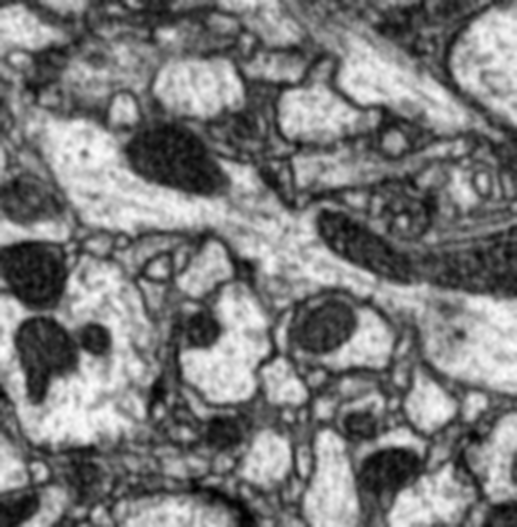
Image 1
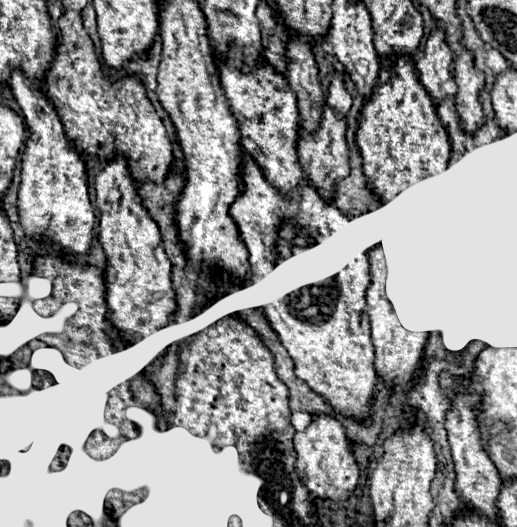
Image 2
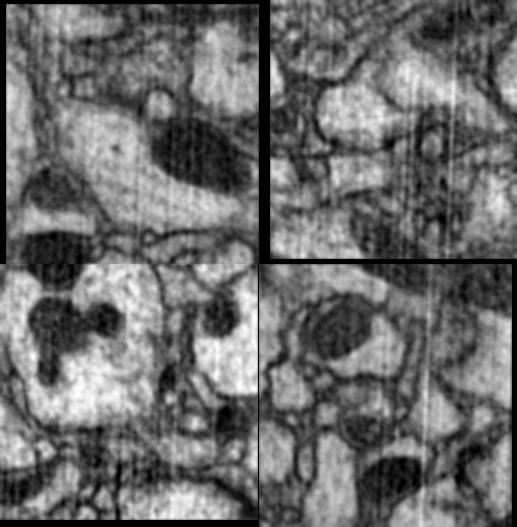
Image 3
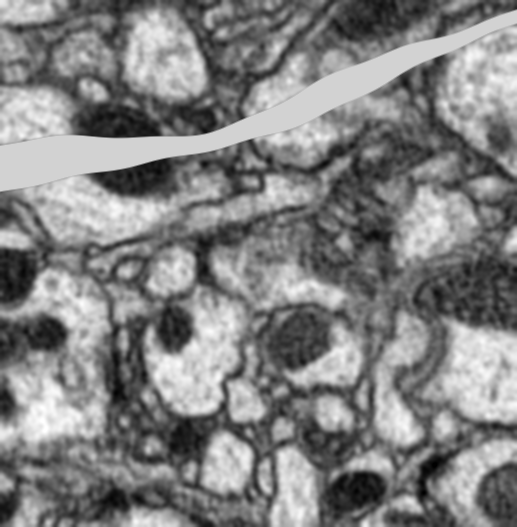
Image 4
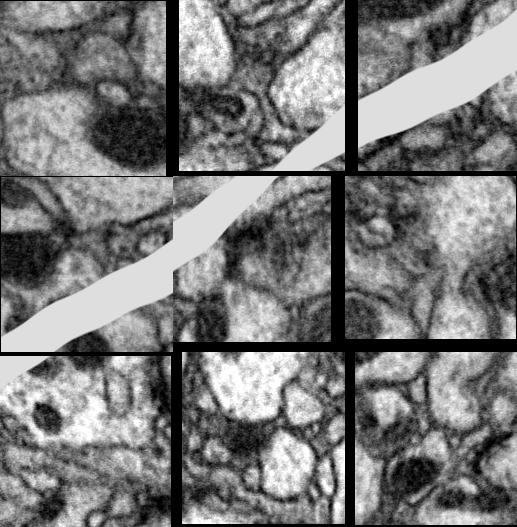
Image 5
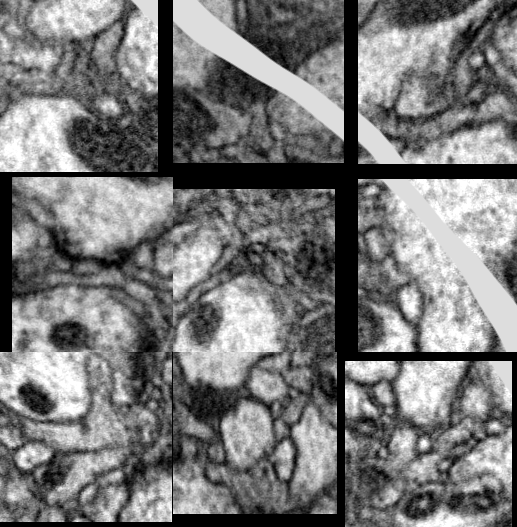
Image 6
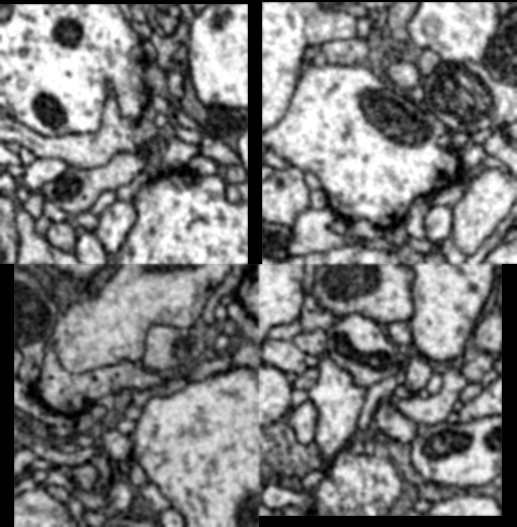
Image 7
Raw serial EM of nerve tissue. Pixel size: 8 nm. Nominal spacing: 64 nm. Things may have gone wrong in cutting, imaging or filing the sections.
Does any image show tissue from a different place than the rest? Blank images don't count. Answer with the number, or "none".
2

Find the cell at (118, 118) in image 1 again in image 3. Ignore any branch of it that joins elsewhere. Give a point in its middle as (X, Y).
(160, 106)

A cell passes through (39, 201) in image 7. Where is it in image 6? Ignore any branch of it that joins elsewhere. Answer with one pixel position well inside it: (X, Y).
(16, 493)

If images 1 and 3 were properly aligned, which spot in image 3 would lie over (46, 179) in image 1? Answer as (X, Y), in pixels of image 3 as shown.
(77, 171)

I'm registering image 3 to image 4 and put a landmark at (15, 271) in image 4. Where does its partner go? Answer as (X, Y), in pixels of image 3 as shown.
(72, 258)

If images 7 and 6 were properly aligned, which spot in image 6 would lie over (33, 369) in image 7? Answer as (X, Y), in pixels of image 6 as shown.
(257, 129)

